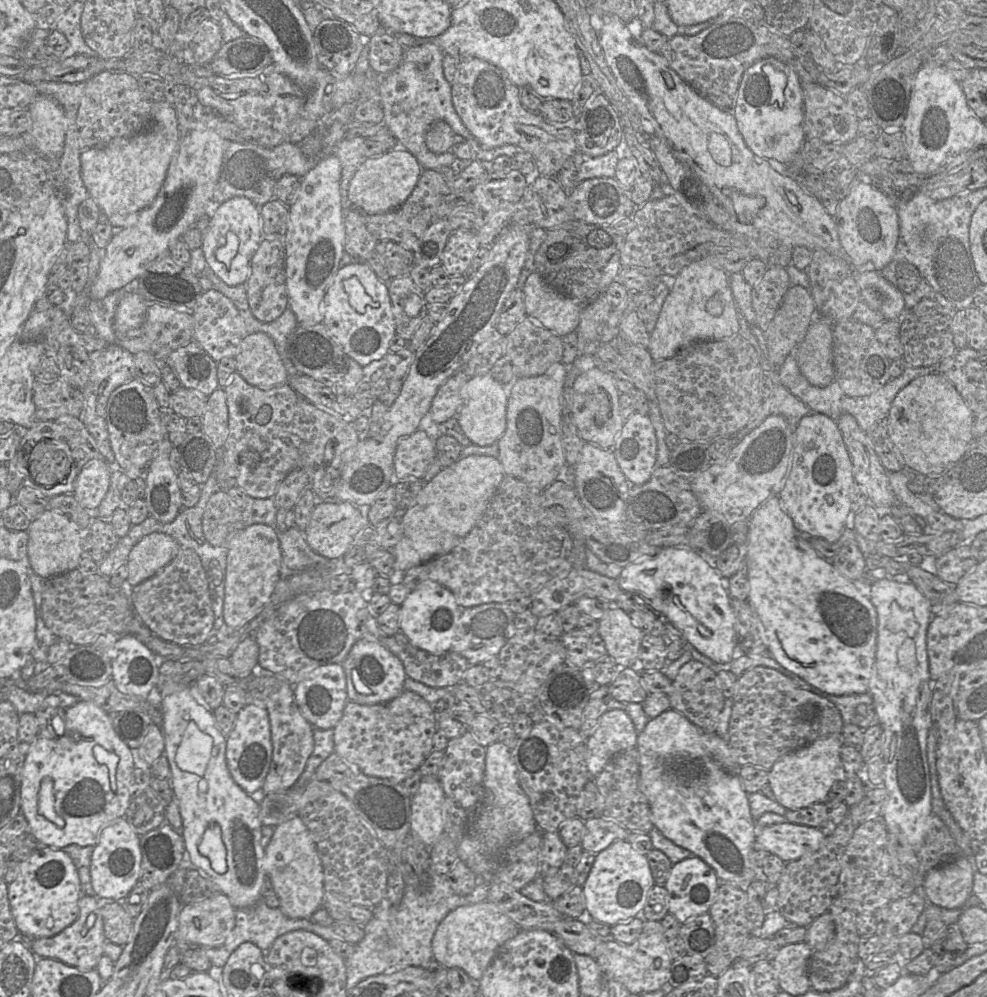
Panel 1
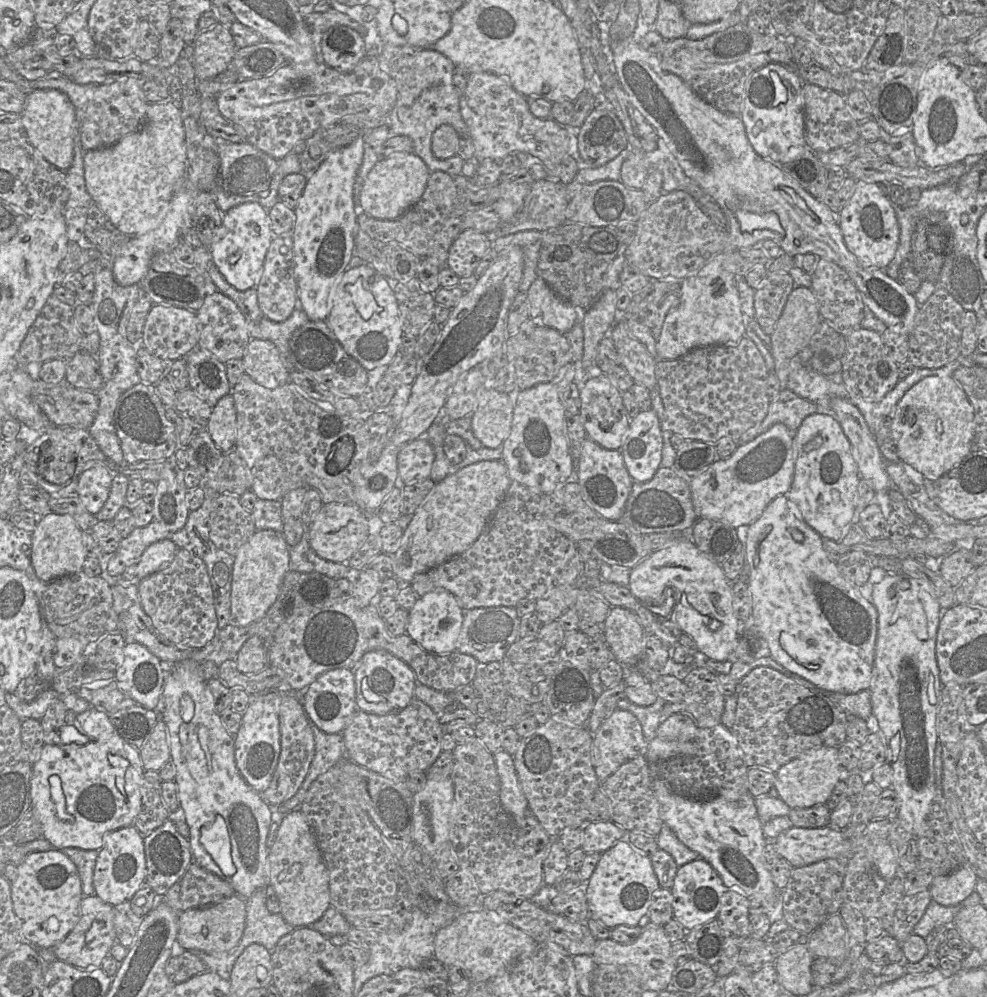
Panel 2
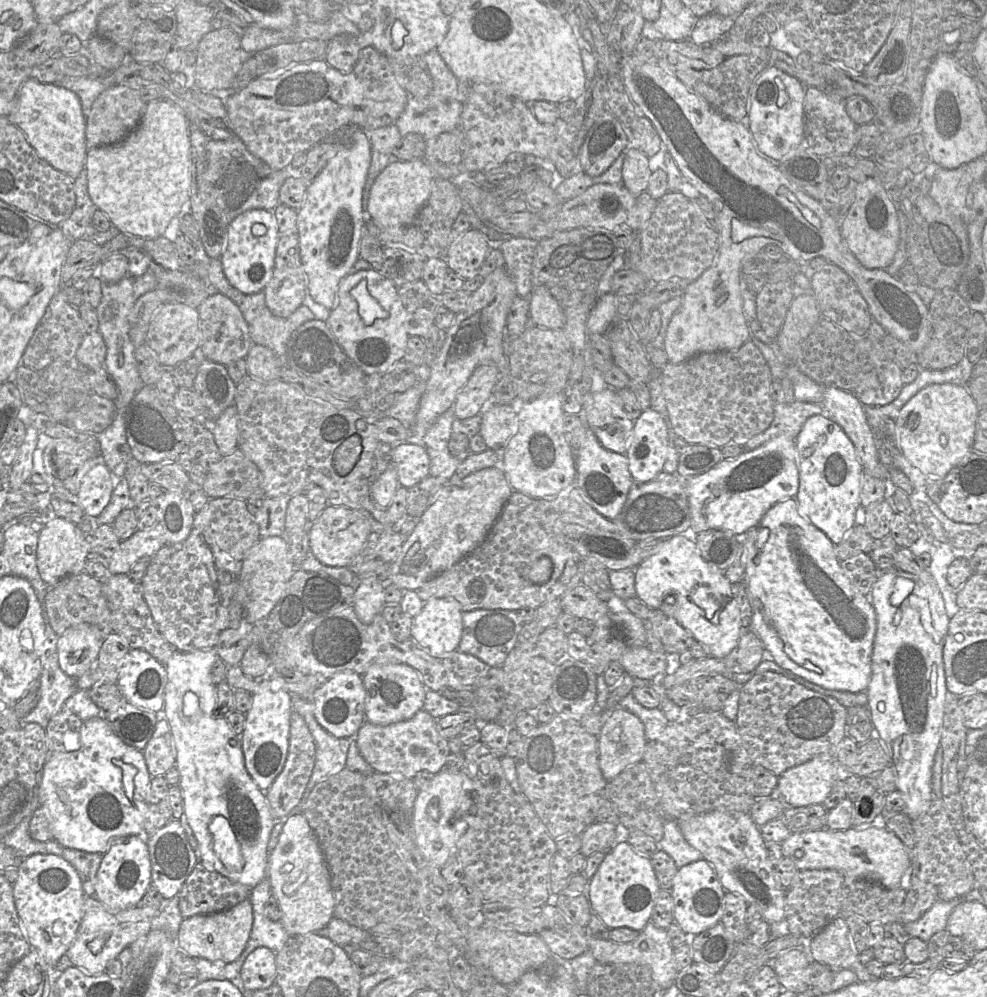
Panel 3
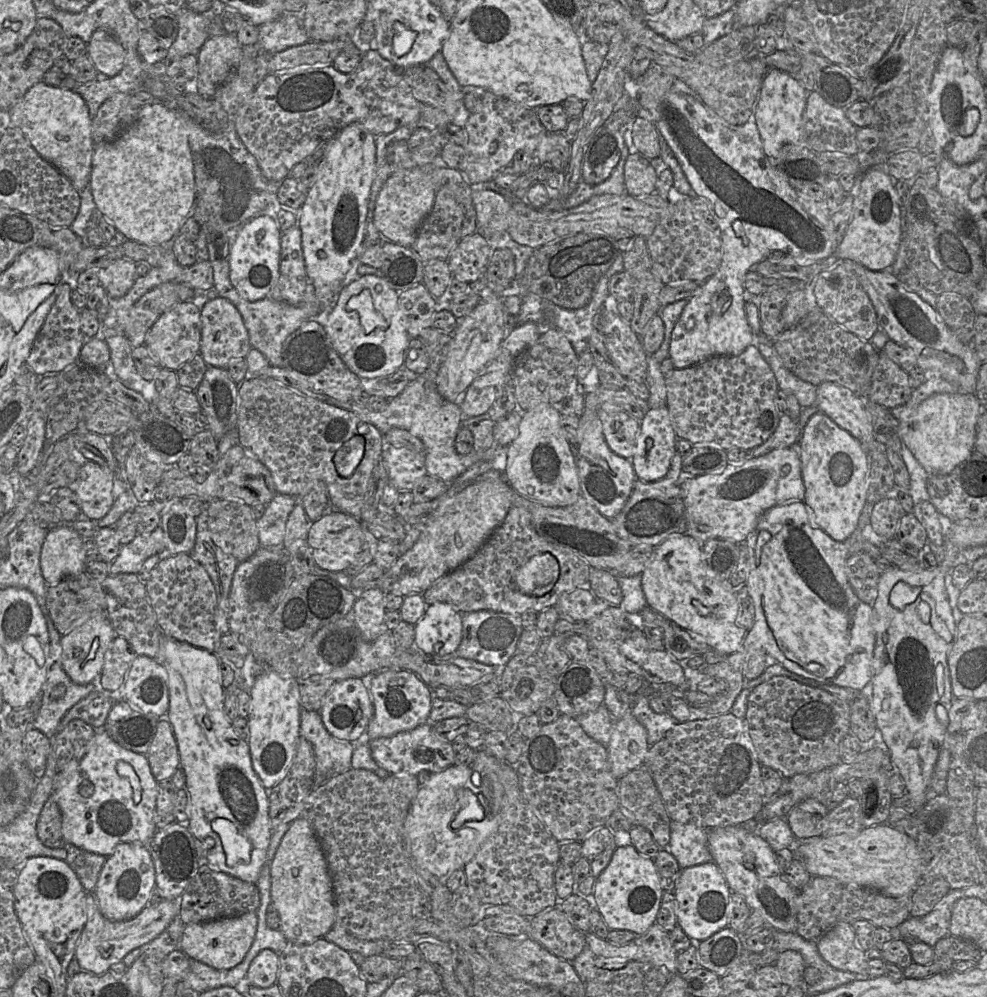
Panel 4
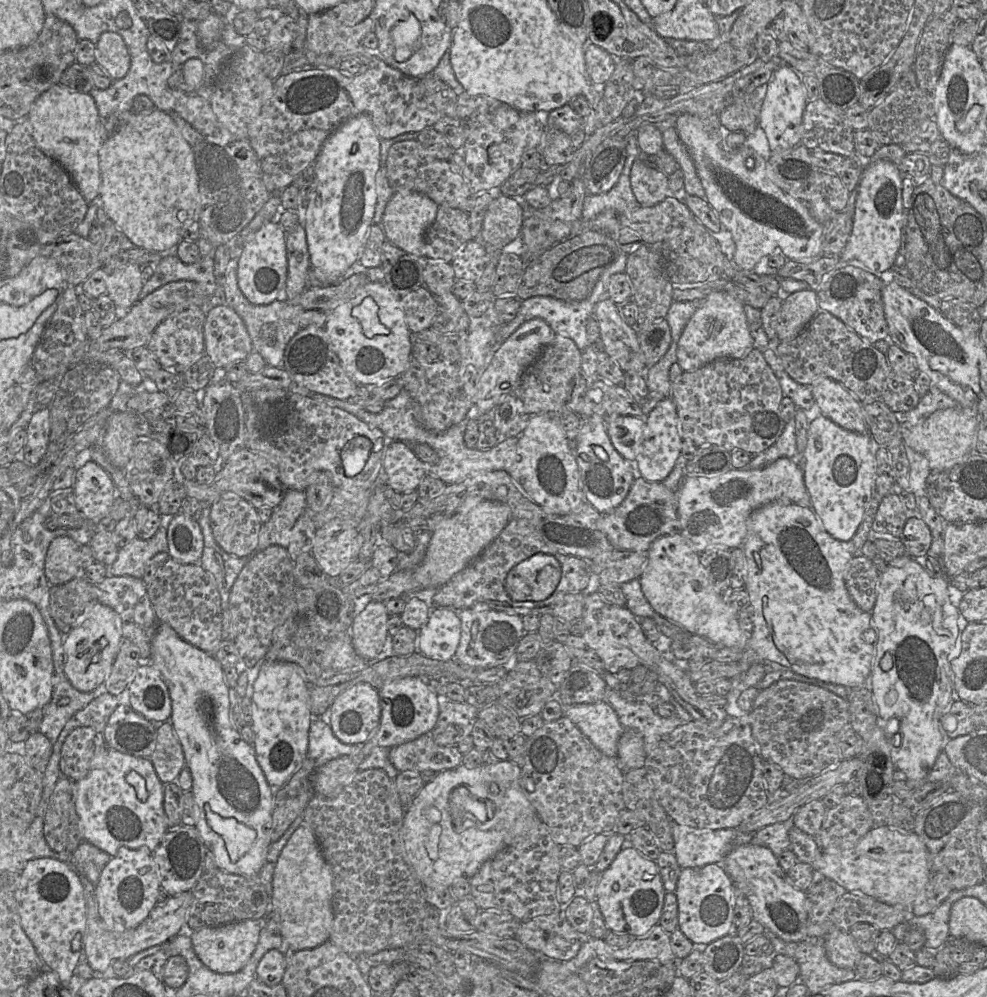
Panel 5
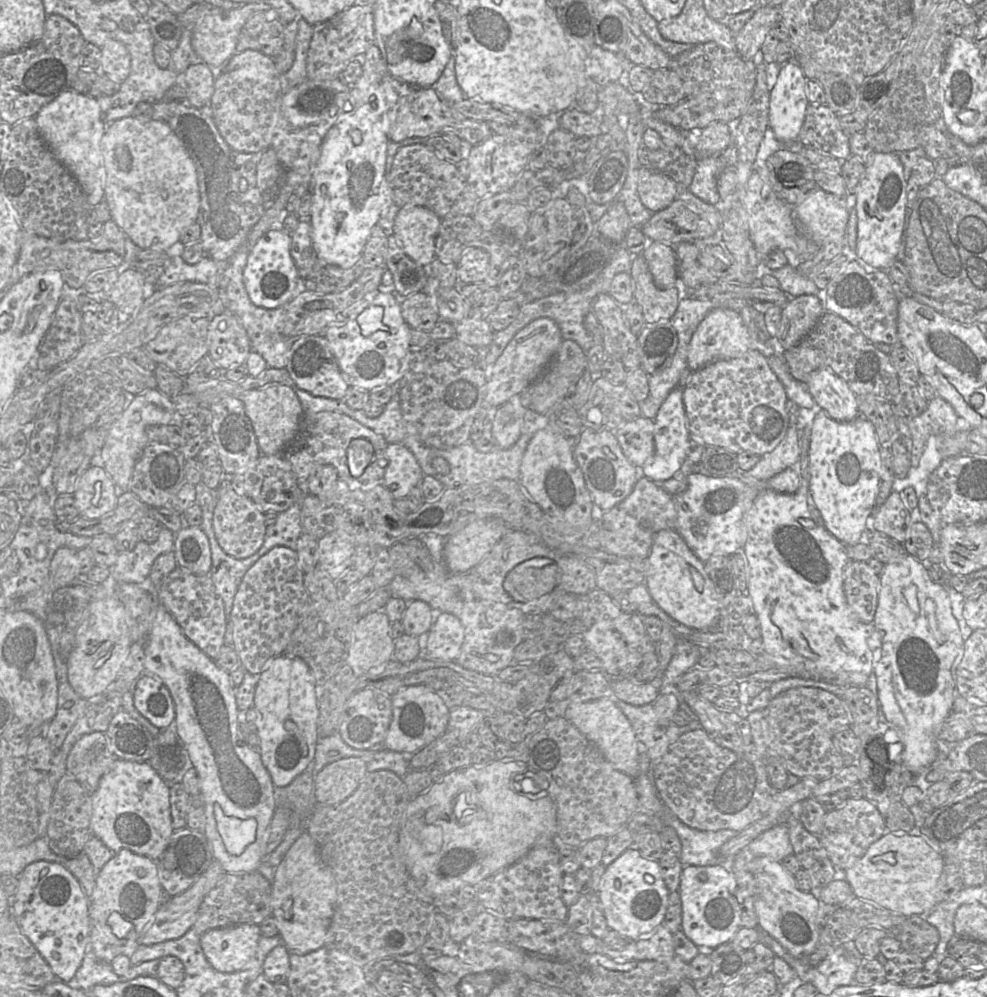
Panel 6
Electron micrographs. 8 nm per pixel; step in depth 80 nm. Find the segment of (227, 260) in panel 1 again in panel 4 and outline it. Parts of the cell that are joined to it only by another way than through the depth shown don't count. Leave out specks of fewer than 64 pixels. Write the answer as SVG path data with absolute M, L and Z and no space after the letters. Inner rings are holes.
M260 215L244 223L231 244L229 253L230 281L239 294L254 302L269 297L280 277L282 232L270 216Z

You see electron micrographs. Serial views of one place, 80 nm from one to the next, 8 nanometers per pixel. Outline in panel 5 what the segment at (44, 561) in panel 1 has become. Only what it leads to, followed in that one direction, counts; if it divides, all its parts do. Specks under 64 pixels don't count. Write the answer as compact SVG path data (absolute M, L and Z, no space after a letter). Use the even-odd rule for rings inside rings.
M68 536L56 537L50 544L45 561L45 574L51 586L58 586L76 577L84 577L79 568L82 545Z

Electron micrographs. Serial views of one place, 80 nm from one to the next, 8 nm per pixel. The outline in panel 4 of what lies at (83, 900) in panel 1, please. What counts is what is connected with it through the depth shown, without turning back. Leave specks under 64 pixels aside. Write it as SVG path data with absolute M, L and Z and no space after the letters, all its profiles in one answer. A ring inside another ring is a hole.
M85 891L86 923L76 945L75 959L88 975L103 975L110 966L120 962L134 949L149 944L158 937L179 916L178 900L163 900L160 904L145 907L135 917L125 921L111 921L100 911L94 893Z

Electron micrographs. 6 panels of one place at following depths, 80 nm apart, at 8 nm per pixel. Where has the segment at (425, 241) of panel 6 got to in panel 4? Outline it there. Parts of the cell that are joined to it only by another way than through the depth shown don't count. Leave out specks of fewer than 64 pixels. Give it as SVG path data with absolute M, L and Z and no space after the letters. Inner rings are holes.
M420 167L392 173L375 202L373 213L375 227L386 241L411 247L421 222L432 210L435 193L436 188L429 175Z

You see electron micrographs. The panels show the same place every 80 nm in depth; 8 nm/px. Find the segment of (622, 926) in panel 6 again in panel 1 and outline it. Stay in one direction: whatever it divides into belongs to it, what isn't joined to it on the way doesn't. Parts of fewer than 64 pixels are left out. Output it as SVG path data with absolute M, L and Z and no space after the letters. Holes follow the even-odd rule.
M627 839L616 840L595 854L591 870L582 885L585 914L588 918L608 926L641 916L648 893L654 885L645 854L638 851Z

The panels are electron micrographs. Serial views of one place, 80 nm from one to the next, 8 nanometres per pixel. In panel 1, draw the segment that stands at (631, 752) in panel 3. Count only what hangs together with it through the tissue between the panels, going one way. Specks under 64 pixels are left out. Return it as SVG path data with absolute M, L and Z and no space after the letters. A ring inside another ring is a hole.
M607 710L587 739L586 764L590 779L600 773L614 755L636 748L637 737L633 721L625 711Z

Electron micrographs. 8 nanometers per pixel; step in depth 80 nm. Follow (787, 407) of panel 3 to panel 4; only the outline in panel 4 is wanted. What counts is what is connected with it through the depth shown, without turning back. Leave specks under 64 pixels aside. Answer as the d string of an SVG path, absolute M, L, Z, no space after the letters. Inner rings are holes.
M816 405L802 407L799 418L793 420L786 413L780 415L779 424L773 434L763 444L746 450L746 460L762 456L774 449L788 448L799 441L802 430L810 417L820 412Z

